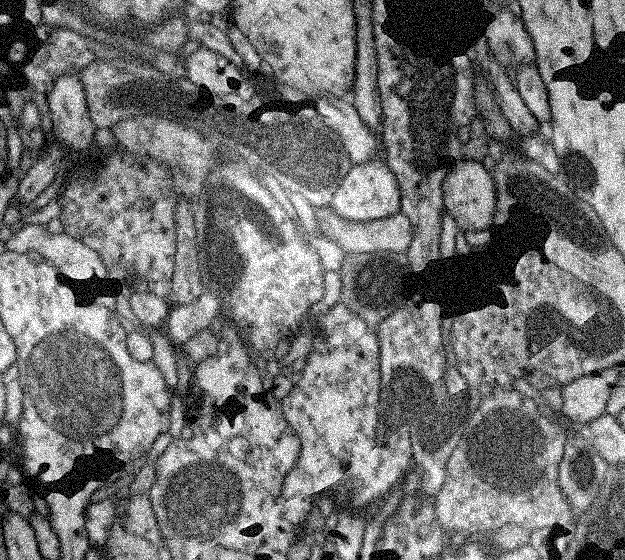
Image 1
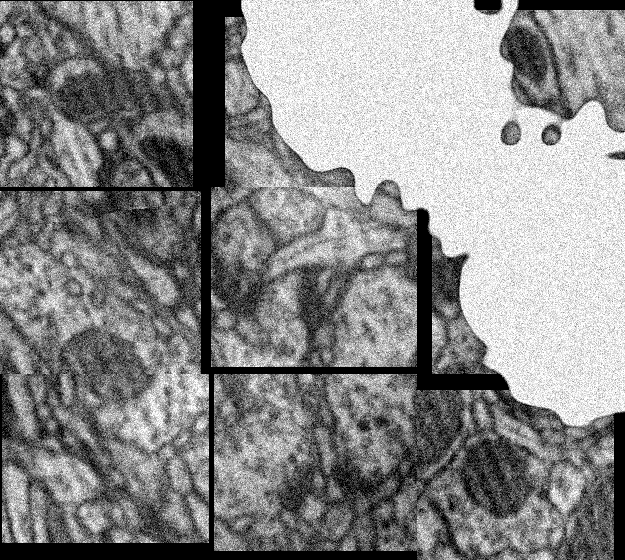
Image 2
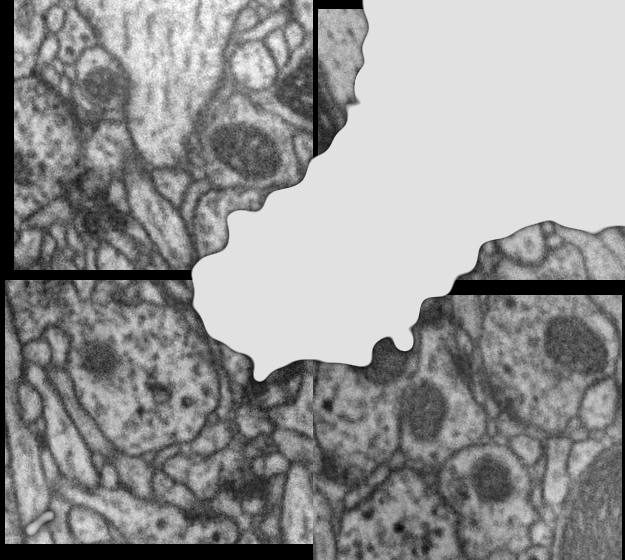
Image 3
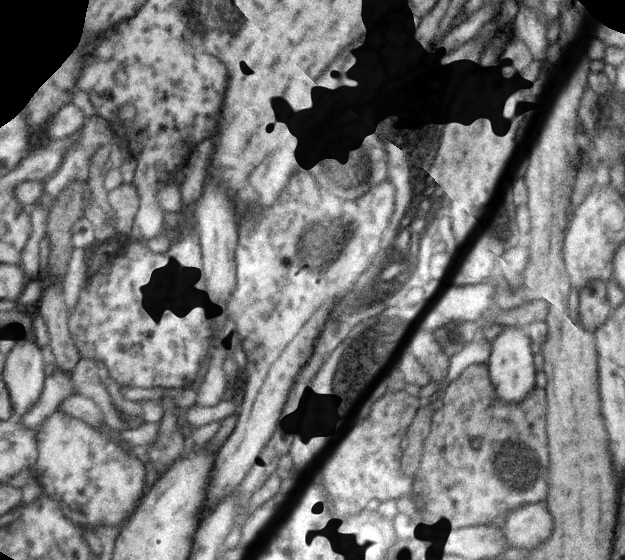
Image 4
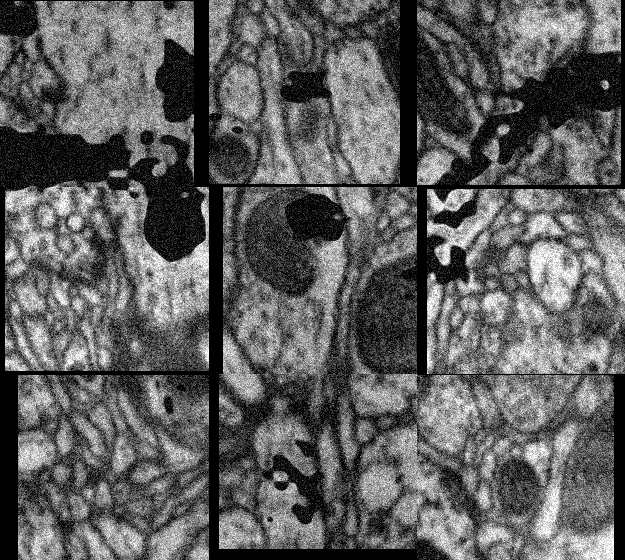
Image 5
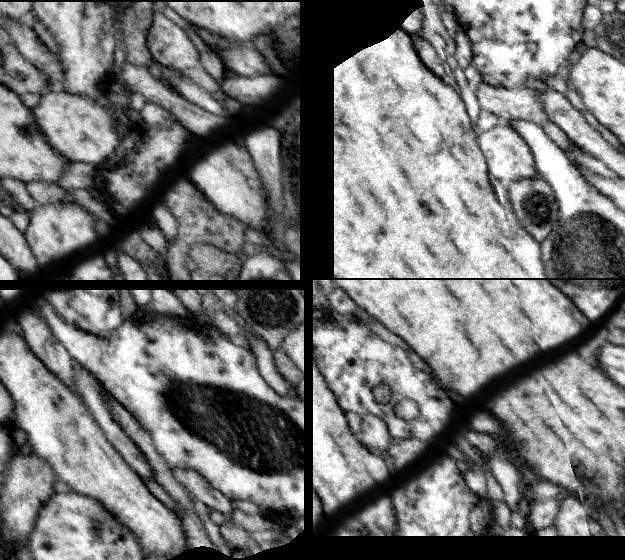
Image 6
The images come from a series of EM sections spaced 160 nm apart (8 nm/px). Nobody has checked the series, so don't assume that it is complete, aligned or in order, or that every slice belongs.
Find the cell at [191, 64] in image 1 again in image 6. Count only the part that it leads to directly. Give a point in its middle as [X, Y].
[507, 155]

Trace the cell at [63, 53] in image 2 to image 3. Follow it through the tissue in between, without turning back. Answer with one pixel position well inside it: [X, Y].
[76, 36]

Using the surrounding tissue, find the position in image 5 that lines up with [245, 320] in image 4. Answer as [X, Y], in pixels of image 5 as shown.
[252, 345]

